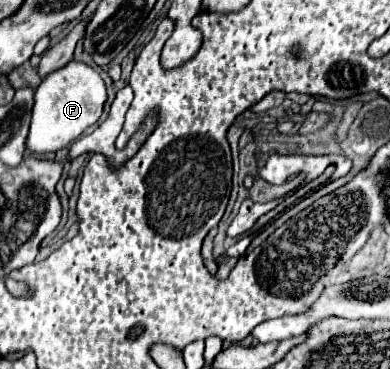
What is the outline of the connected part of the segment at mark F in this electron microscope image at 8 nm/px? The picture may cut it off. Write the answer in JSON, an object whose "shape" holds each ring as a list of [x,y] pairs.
{"shape":[[[70,62],[64,68],[48,74],[34,94],[32,124],[26,140],[26,150],[34,156],[54,154],[68,148],[76,138],[80,138],[86,128],[98,122],[106,102],[106,86],[96,70],[82,62]]]}

